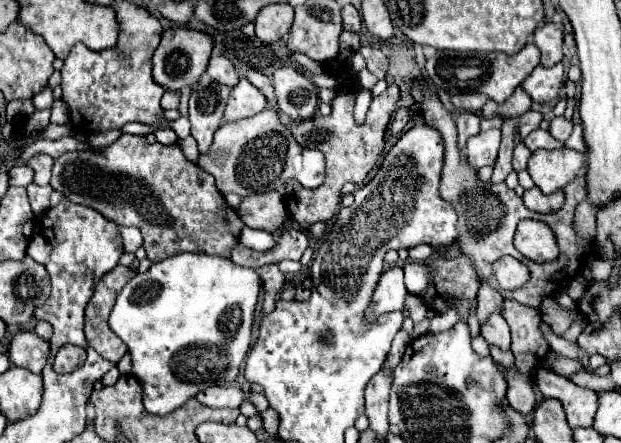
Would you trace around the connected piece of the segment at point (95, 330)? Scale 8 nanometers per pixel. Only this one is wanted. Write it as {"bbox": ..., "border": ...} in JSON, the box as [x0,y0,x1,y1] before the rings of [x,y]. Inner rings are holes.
{"bbox":[85,266,137,362],"border":[[[117,266],[111,272],[107,272],[95,286],[95,294],[87,304],[85,310],[85,336],[87,336],[87,348],[95,348],[103,358],[111,362],[119,362],[121,356],[127,352],[127,344],[119,340],[109,330],[109,314],[115,304],[117,294],[121,288],[131,280],[131,276],[137,274],[137,268]]]}

